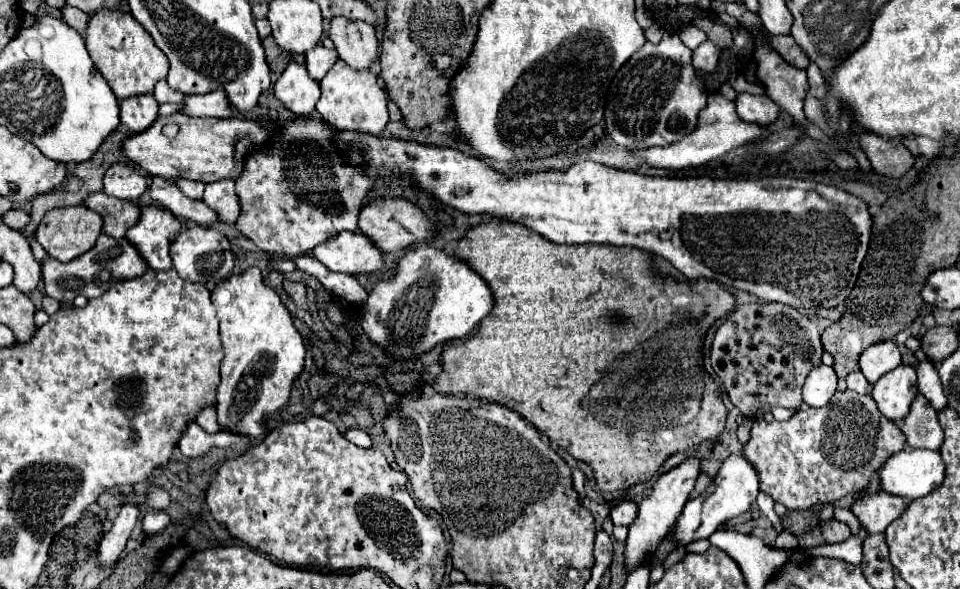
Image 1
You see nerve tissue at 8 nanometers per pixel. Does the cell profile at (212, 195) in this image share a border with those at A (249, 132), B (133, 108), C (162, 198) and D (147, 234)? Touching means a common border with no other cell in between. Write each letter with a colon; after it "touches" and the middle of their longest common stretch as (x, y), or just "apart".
A: touches (219, 179)
B: apart
C: touches (210, 208)
D: apart

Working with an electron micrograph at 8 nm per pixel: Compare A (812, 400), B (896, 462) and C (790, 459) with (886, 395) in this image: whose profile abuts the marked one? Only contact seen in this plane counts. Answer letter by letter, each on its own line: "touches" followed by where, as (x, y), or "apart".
A: apart
B: apart
C: touches (879, 409)

